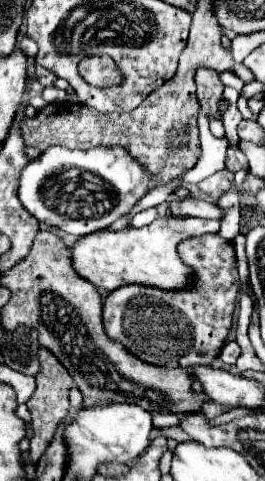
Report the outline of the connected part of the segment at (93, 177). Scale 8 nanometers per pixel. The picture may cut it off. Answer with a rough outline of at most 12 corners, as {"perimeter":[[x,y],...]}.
{"perimeter":[[50,147],[18,197],[84,237],[126,215],[152,177],[122,147]]}

